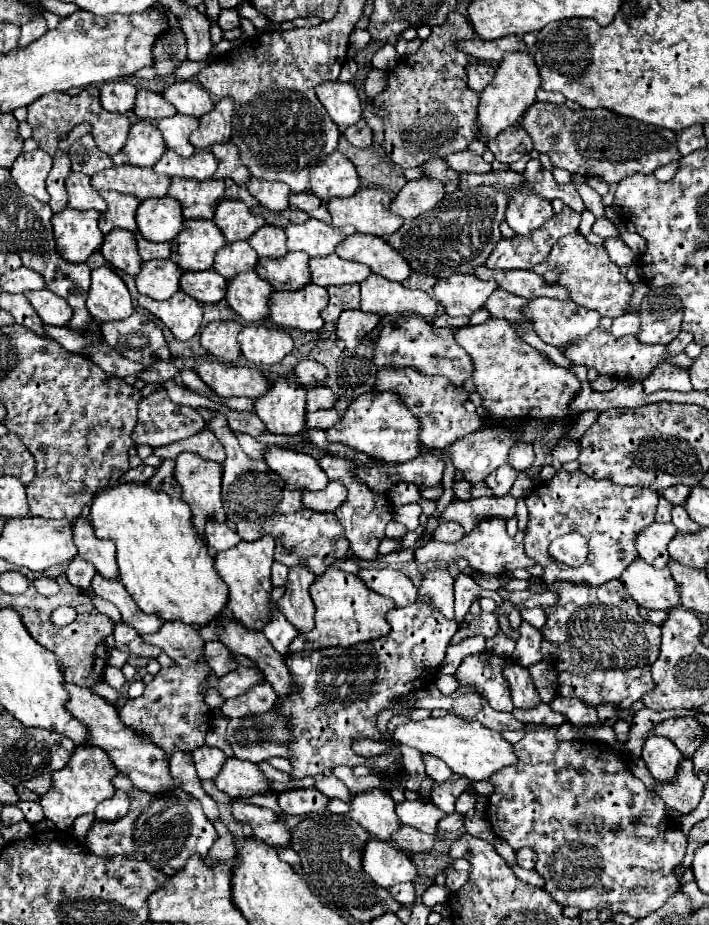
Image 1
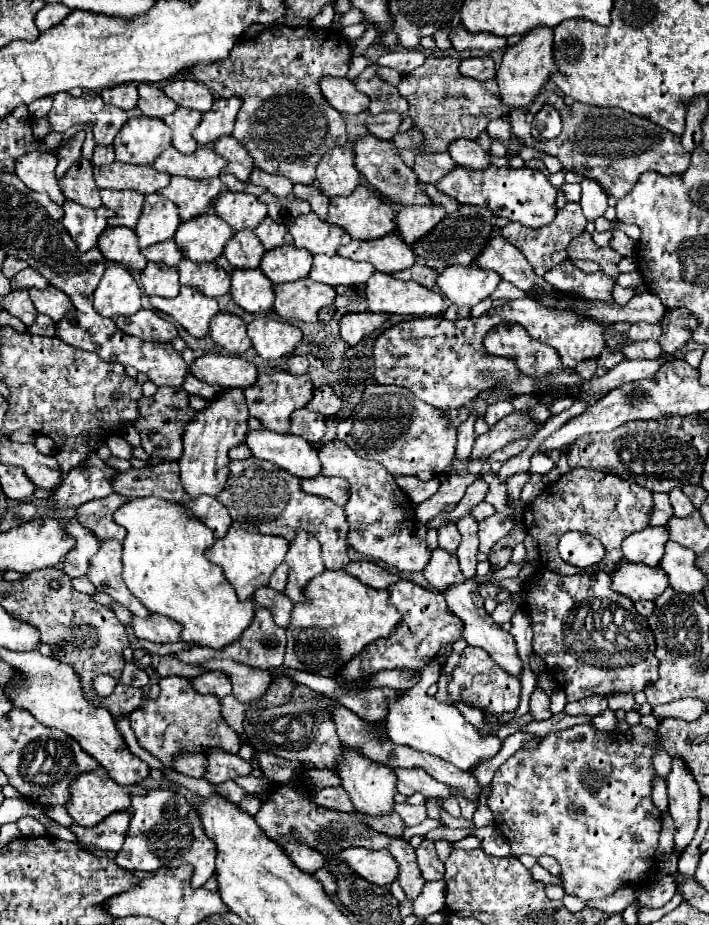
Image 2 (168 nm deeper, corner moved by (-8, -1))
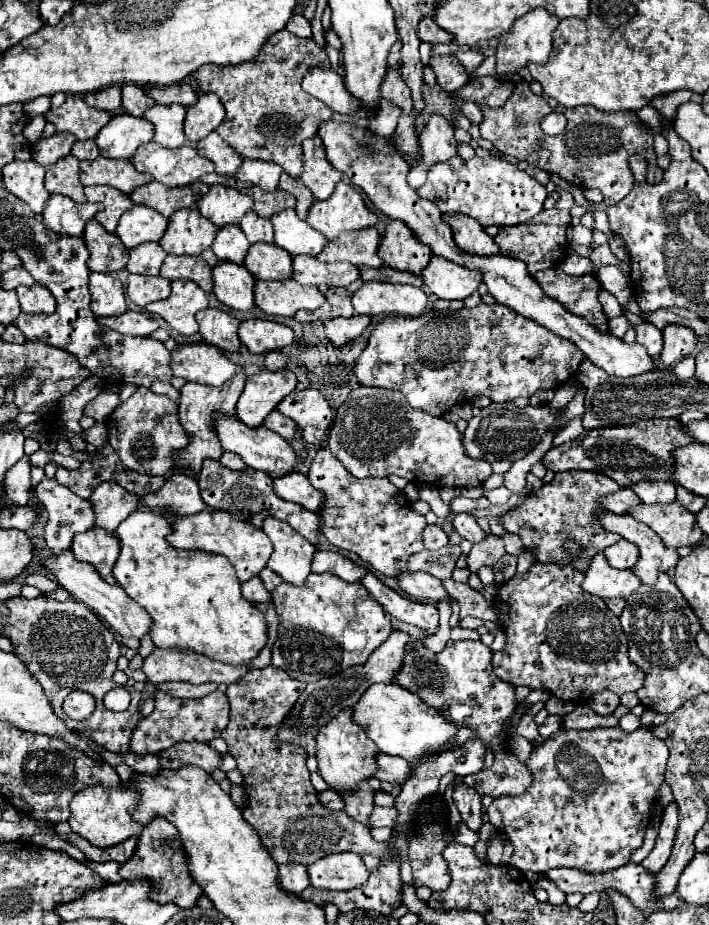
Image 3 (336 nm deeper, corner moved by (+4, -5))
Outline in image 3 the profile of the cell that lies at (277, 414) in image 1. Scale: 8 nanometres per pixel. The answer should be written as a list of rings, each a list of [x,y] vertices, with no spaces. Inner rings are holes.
[[[288,368],[280,372],[260,370],[246,378],[246,386],[236,404],[236,418],[246,426],[262,426],[276,404],[296,388],[296,376]]]

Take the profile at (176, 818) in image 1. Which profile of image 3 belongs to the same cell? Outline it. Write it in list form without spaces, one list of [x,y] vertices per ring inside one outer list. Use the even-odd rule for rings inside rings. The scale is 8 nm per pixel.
[[[154,818],[140,834],[140,842],[138,842],[138,850],[134,852],[134,856],[120,866],[120,876],[124,880],[148,880],[150,882],[150,892],[152,898],[162,902],[162,904],[176,904],[178,908],[194,908],[198,898],[202,896],[202,888],[196,886],[196,882],[192,880],[192,876],[188,874],[188,866],[186,866],[186,856],[180,848],[178,842],[178,832],[176,828],[166,822],[164,818]]]

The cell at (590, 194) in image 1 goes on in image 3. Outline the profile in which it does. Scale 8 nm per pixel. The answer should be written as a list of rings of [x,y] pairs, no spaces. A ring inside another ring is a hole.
[[[608,244],[594,248],[594,252],[590,254],[590,262],[592,262],[590,274],[594,274],[594,276],[598,274],[598,270],[600,270],[602,266],[608,266],[608,264],[618,266],[618,268],[624,272],[624,276],[630,276],[630,266],[628,266],[628,264],[622,264],[622,260],[618,260],[618,258],[612,254],[612,250],[610,250]]]

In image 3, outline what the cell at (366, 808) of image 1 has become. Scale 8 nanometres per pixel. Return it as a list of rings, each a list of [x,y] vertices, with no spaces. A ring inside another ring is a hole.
[[[352,708],[340,710],[324,728],[320,728],[316,736],[316,760],[318,760],[318,772],[328,782],[330,788],[336,792],[356,788],[360,780],[368,780],[374,776],[376,770],[376,746],[368,736],[364,734],[364,728],[352,722]]]

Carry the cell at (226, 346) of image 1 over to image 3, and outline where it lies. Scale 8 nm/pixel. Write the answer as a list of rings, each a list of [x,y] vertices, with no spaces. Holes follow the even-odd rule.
[[[206,308],[196,314],[196,320],[200,324],[200,336],[204,342],[224,352],[236,352],[240,348],[240,320],[236,320],[232,314],[220,308]]]

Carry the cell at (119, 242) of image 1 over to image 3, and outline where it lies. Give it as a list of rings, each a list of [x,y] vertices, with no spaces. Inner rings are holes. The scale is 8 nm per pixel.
[[[94,218],[88,220],[84,228],[84,242],[90,252],[88,258],[88,268],[92,272],[106,272],[106,274],[116,274],[124,270],[128,262],[128,250],[120,242],[116,234],[110,234],[100,222]]]

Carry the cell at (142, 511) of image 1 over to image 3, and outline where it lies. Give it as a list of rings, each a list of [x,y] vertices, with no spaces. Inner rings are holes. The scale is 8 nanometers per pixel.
[[[148,510],[132,512],[116,528],[116,536],[120,538],[120,556],[114,564],[116,582],[136,604],[140,604],[150,614],[152,628],[148,630],[148,636],[156,646],[190,648],[196,654],[208,656],[210,660],[218,660],[232,666],[248,666],[268,642],[268,626],[264,614],[242,596],[234,566],[226,556],[200,550],[176,550],[166,542],[168,530],[170,524],[164,516]]]

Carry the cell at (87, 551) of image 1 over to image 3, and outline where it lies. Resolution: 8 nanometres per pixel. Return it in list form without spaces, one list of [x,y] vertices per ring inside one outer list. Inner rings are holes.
[[[104,482],[92,492],[90,502],[96,510],[96,526],[114,532],[118,524],[138,508],[140,498],[132,492],[126,492],[118,484]]]

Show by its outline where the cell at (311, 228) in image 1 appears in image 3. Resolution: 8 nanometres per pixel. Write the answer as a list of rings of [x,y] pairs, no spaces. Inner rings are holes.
[[[294,210],[278,212],[270,220],[274,226],[274,244],[284,248],[292,256],[296,254],[316,256],[328,244],[326,236],[308,226],[304,220],[300,220]]]

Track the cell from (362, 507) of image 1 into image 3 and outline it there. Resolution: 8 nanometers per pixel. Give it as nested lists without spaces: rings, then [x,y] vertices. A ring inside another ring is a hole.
[[[320,448],[308,472],[308,480],[324,494],[324,504],[318,514],[326,540],[338,550],[358,554],[372,570],[394,578],[406,568],[410,554],[424,548],[424,516],[414,512],[412,502],[408,502],[404,492],[390,484],[388,478],[354,478],[328,448]]]

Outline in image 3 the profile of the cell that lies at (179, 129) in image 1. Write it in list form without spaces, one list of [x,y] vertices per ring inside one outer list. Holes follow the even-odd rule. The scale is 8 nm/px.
[[[154,104],[144,114],[144,118],[154,124],[154,140],[158,144],[164,144],[164,148],[180,148],[186,144],[186,136],[182,130],[184,116],[186,108],[180,104]]]

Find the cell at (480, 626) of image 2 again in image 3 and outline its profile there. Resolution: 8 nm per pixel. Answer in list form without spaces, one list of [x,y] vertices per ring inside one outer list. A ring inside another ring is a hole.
[[[400,572],[398,584],[410,598],[424,600],[424,602],[430,602],[430,600],[438,602],[444,596],[448,596],[442,582],[426,572]]]

